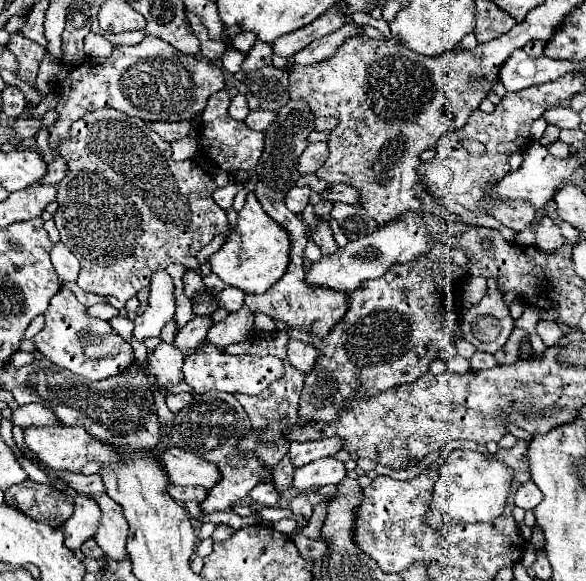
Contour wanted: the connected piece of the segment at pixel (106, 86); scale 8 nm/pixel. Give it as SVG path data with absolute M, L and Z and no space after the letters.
M146 36L136 46L116 46L108 58L92 58L58 82L60 102L56 122L48 128L48 144L56 152L58 142L68 136L74 120L96 108L114 108L144 122L178 122L200 114L208 98L224 88L222 70L206 58L180 54L168 42Z

